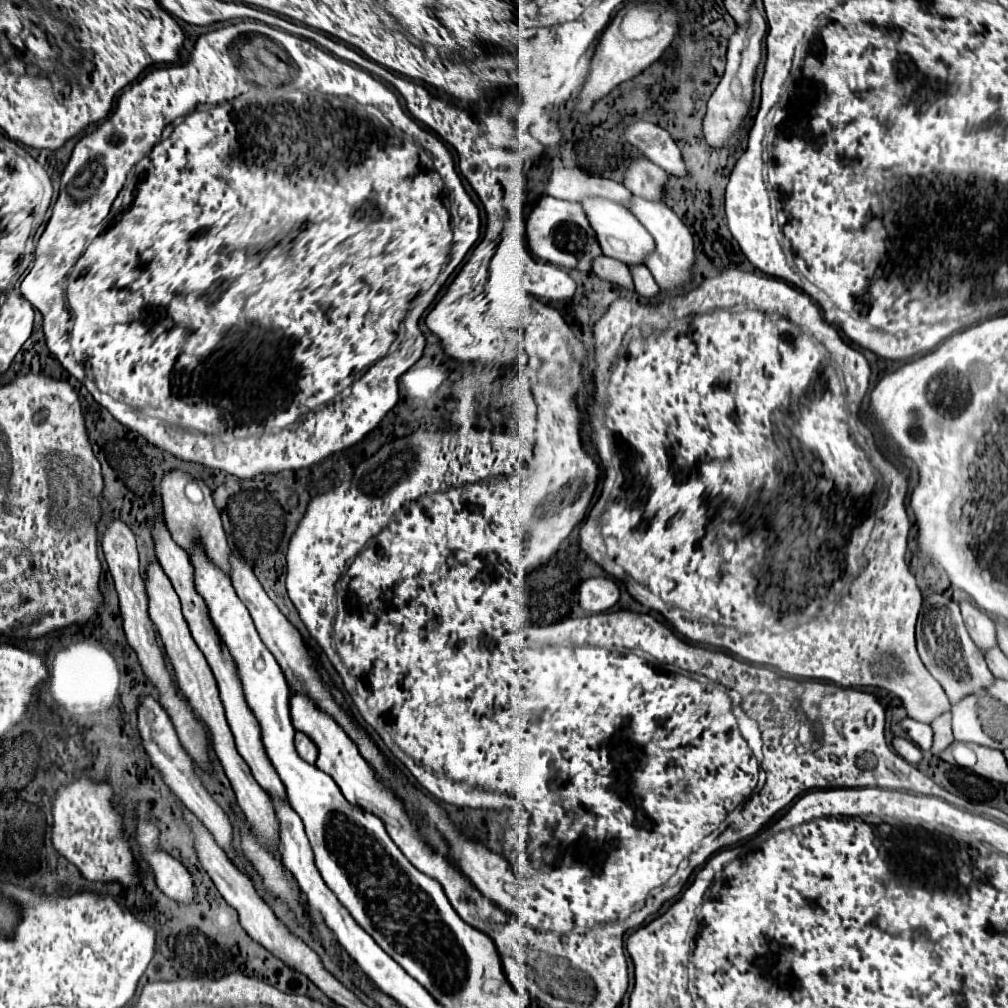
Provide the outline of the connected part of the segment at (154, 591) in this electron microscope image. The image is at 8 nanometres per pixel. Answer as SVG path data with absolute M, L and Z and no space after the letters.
M156 560L148 562L148 566L146 566L146 594L148 594L150 620L154 622L158 634L162 638L166 656L168 656L172 668L174 668L174 678L176 678L178 690L184 694L186 702L192 706L192 710L200 718L200 722L204 722L204 726L208 728L212 750L216 752L216 756L218 756L218 760L220 760L220 764L222 764L222 768L224 768L224 772L226 772L226 776L232 784L232 790L236 794L236 802L242 808L242 812L246 814L246 818L250 820L250 824L254 828L254 834L258 834L258 838L262 842L268 842L274 848L274 852L278 854L278 822L274 818L274 808L270 804L270 798L258 786L258 782L250 774L250 766L246 766L244 758L236 750L232 730L230 730L230 726L226 722L226 716L224 716L224 706L220 702L220 694L218 694L214 674L212 674L206 658L204 658L204 654L198 650L194 638L190 636L186 620L182 618L182 606L178 602L178 594L174 594L174 588L170 586L170 580L166 578L162 566L158 566Z

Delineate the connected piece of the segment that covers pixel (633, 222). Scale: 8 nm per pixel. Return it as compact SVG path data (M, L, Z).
M588 196L580 202L582 210L586 210L586 218L598 238L598 244L602 252L610 258L616 258L624 264L642 264L644 258L654 250L654 240L650 234L644 230L644 226L636 220L636 216L626 210L618 202L610 202L608 198L598 198L598 196Z

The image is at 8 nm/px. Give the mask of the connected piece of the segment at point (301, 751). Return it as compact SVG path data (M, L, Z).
M296 732L296 740L294 740L294 744L296 744L296 752L298 752L298 756L300 756L302 760L306 760L308 764L314 764L314 762L316 762L318 748L316 748L316 744L314 744L306 734Z

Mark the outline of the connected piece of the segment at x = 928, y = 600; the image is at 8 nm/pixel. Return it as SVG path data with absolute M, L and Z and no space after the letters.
M930 594L924 598L916 624L916 644L924 666L942 684L952 704L956 704L958 700L976 690L990 686L994 680L984 662L984 654L978 650L978 646L974 644L962 622L958 602L942 594Z

